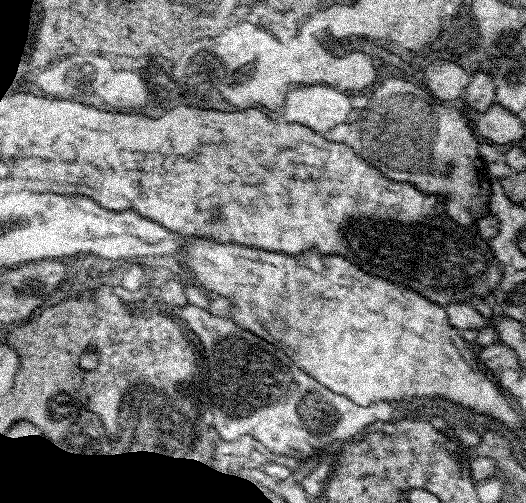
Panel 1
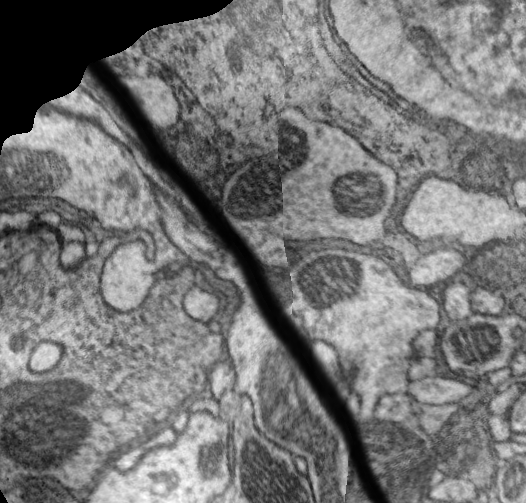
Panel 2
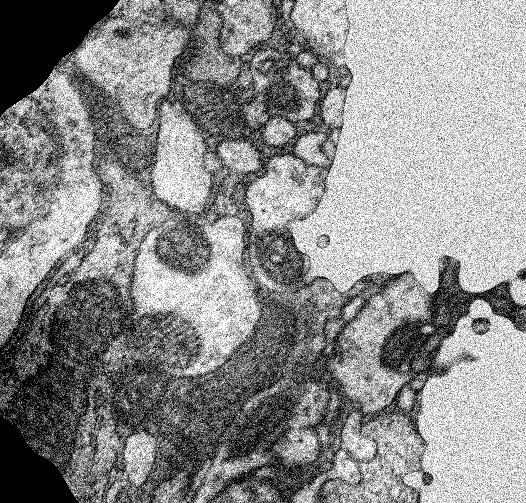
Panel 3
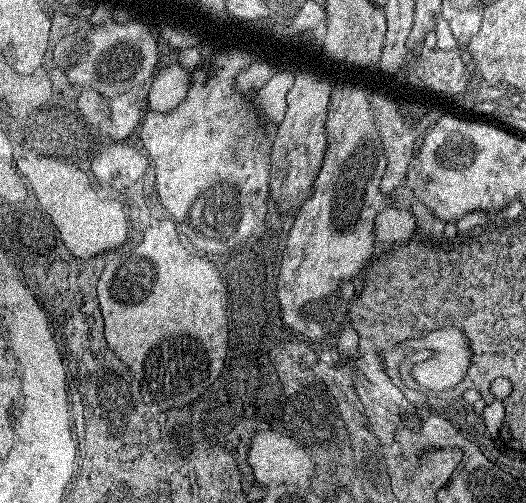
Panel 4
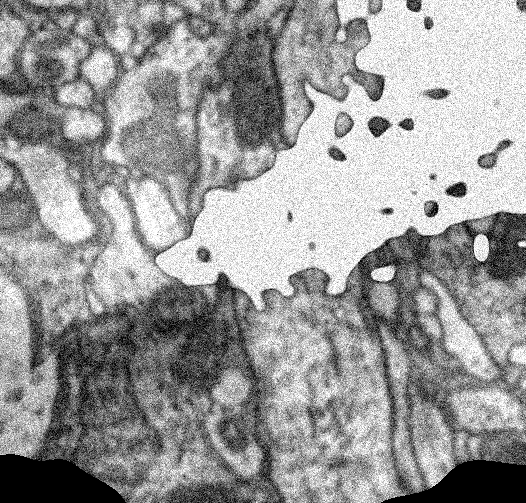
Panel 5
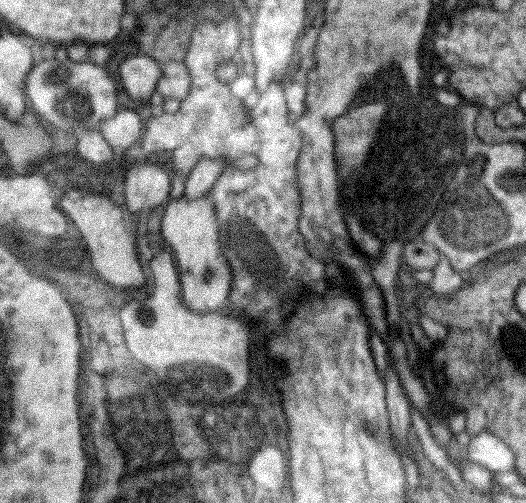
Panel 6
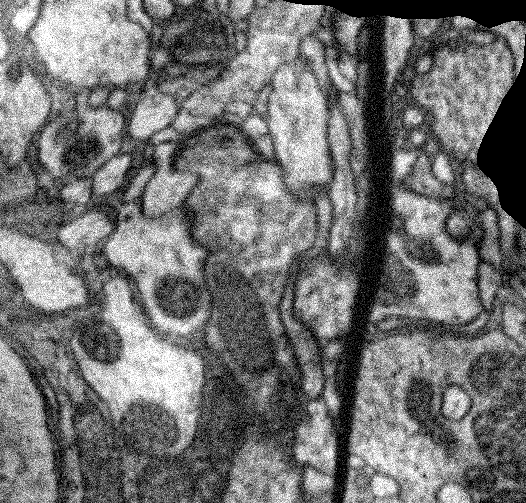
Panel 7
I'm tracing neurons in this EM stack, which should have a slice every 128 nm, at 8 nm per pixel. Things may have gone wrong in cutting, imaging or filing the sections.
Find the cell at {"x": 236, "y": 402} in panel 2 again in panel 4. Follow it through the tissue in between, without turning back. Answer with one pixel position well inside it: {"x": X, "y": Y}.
{"x": 403, "y": 197}

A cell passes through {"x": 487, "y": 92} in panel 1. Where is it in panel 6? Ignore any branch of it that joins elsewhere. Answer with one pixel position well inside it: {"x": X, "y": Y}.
{"x": 93, "y": 147}

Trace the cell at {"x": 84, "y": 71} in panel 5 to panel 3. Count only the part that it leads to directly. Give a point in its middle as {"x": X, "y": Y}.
{"x": 279, "y": 131}

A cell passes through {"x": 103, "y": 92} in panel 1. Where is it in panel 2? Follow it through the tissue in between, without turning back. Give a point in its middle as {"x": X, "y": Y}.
{"x": 150, "y": 99}

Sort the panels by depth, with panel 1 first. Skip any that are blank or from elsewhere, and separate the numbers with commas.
1, 5, 6, 7, 3, 4, 2

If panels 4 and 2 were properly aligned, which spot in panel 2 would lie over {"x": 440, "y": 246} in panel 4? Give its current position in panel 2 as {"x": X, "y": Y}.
{"x": 182, "y": 385}

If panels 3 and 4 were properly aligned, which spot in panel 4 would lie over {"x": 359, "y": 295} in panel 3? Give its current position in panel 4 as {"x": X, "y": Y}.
{"x": 290, "y": 187}

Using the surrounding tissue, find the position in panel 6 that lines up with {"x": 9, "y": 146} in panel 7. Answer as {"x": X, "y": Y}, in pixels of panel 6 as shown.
{"x": 9, "y": 100}

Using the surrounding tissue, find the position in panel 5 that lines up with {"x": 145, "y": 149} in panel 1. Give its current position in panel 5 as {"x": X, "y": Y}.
{"x": 293, "y": 335}

